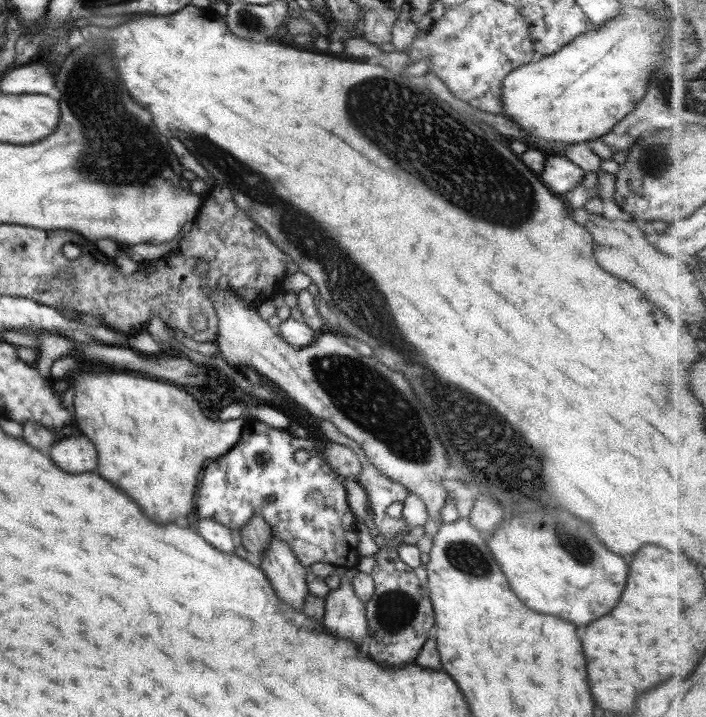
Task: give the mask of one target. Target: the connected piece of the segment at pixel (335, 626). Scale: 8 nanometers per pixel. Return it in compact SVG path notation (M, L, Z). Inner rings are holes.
M356 567L346 569L339 587L326 594L323 620L329 634L350 640L357 646L369 634L365 602L356 596L352 584L358 571Z

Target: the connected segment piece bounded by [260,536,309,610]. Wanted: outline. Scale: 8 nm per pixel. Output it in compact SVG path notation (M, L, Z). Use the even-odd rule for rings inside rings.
M272 536L270 546L262 554L260 568L284 604L292 606L294 610L304 608L304 600L309 592L307 568L298 562L292 548L284 540Z

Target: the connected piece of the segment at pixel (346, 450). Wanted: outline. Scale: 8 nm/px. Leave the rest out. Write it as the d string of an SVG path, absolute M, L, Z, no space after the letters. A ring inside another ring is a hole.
M328 442L321 452L321 456L332 471L346 479L351 478L356 481L362 472L362 463L360 463L357 454L344 444Z

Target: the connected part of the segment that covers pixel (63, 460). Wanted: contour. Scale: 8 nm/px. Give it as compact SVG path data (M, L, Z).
M78 431L68 432L66 438L55 441L47 454L60 470L70 474L94 471L98 464L94 443Z

